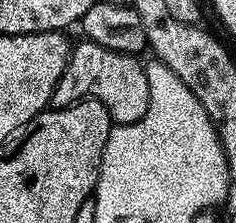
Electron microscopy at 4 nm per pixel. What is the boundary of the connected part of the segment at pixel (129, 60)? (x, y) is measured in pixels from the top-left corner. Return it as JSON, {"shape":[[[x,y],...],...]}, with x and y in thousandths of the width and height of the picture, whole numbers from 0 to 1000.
{"shape":[[[335,184],[297,229],[297,265],[229,399],[233,480],[309,475],[356,439],[403,439],[458,484],[470,534],[500,556],[559,556],[627,502],[636,399],[619,300],[572,247],[475,233],[475,215],[424,215],[424,197]]]}

